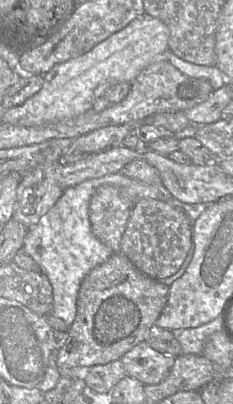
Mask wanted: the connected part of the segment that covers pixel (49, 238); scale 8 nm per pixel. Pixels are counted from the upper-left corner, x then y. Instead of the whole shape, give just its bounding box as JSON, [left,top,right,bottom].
[19,172,202,326]

